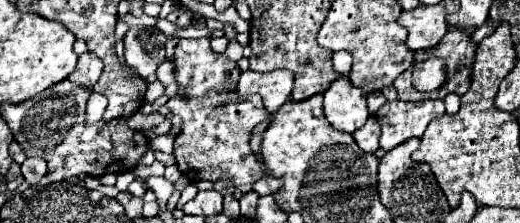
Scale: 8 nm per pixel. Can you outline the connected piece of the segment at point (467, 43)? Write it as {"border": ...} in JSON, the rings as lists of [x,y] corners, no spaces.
{"border":[[[451,31],[445,39],[435,45],[435,49],[425,49],[423,53],[415,53],[415,61],[425,61],[429,57],[439,57],[447,69],[447,81],[441,89],[431,91],[429,97],[443,99],[447,93],[463,95],[469,87],[471,77],[471,63],[475,55],[475,43],[463,31]]]}

